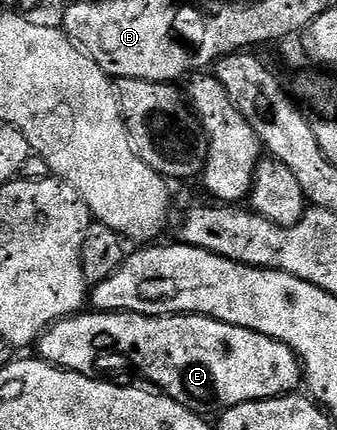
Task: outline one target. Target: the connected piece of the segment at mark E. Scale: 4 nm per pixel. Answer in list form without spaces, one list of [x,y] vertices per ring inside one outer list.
[[[87,313],[72,314],[43,331],[37,343],[38,357],[51,366],[90,375],[96,373],[99,354],[128,358],[152,382],[152,387],[196,412],[222,412],[237,404],[282,398],[298,391],[304,381],[299,358],[289,347],[249,328],[218,322],[204,314],[158,318],[144,314]]]

